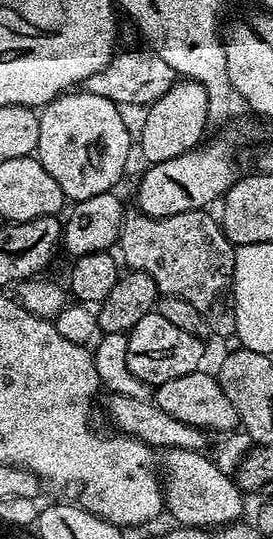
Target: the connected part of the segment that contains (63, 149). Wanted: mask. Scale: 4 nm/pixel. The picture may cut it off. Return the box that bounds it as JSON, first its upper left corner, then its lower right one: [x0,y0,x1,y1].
[35,92,129,202]

